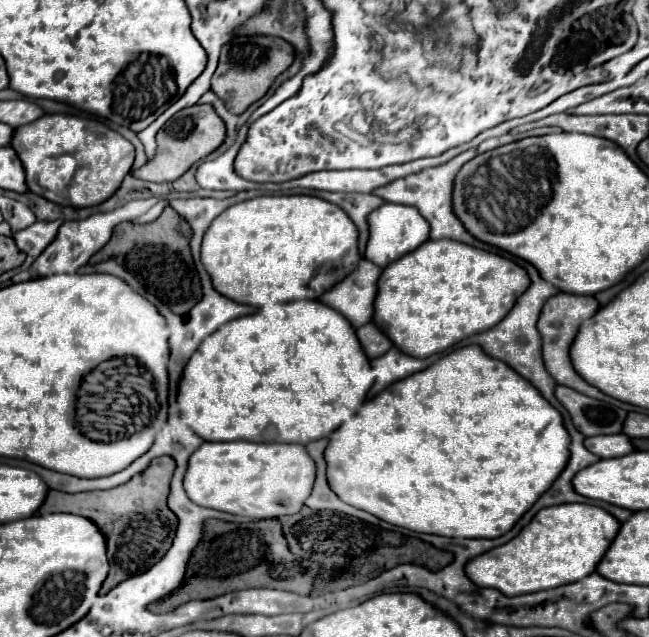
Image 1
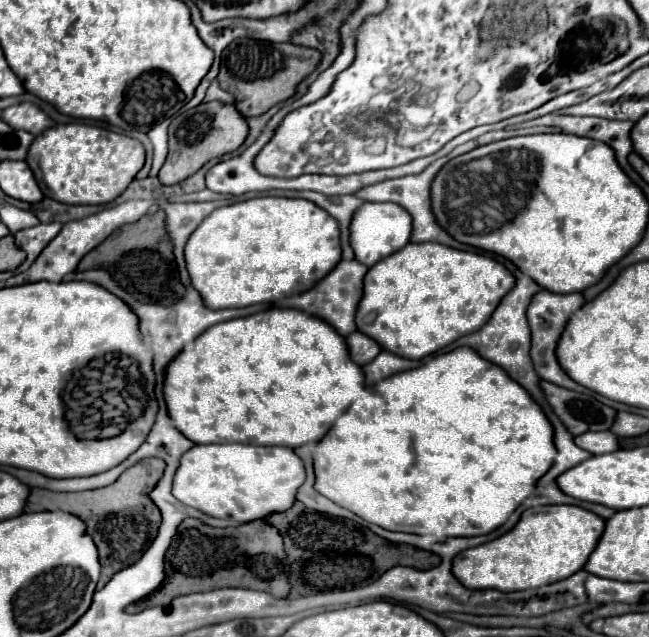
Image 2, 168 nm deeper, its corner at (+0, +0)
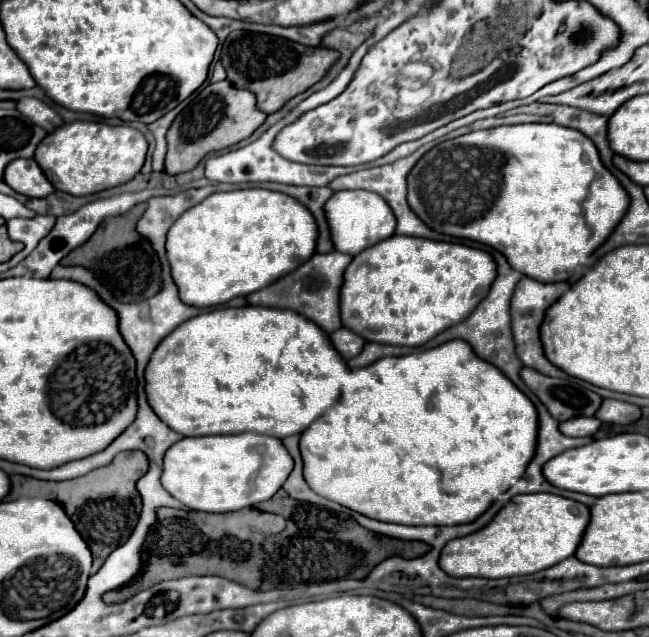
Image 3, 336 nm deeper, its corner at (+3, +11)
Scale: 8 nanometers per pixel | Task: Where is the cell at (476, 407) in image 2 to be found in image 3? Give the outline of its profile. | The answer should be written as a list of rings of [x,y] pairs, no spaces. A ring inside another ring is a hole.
[[[451,340],[441,346],[423,352],[413,352],[407,356],[379,358],[375,364],[369,364],[365,368],[349,368],[349,372],[341,378],[341,396],[333,406],[333,412],[329,412],[321,420],[315,420],[307,430],[301,432],[299,438],[299,450],[303,458],[303,478],[315,494],[331,502],[337,502],[345,508],[351,508],[367,518],[409,526],[453,526],[473,522],[491,506],[491,502],[499,494],[507,492],[509,486],[513,486],[523,476],[527,464],[535,454],[535,444],[537,444],[537,412],[531,400],[521,390],[517,390],[517,386],[511,384],[511,380],[503,378],[499,368],[487,364],[485,360],[479,360],[473,348],[463,340]]]

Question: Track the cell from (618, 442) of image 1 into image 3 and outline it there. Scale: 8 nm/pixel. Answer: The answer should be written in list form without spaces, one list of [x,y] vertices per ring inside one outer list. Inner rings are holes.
[[[571,418],[559,424],[559,430],[565,436],[593,436],[599,428],[599,420],[597,418]]]

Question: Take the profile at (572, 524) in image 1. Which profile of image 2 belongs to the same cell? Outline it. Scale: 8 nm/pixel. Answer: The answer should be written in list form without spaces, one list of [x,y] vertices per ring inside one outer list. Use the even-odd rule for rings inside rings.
[[[576,505],[534,507],[524,511],[516,527],[506,535],[456,555],[454,575],[464,587],[498,589],[504,593],[550,585],[584,569],[604,527],[606,521],[602,517]]]

